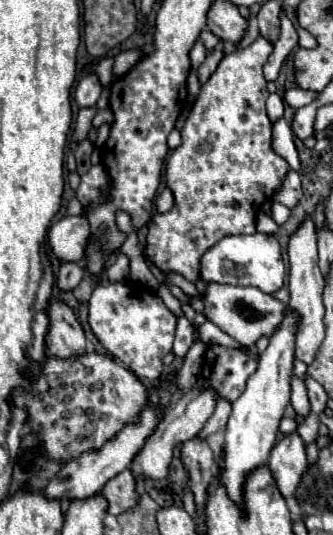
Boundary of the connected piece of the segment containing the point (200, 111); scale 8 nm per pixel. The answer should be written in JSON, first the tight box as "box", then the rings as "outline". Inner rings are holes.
{"box":[146,37,290,281],"outline":[[[266,37],[258,39],[242,51],[224,55],[214,75],[202,85],[198,99],[182,127],[182,145],[176,147],[166,161],[166,185],[174,193],[174,207],[168,213],[156,213],[148,223],[146,255],[160,271],[176,271],[188,281],[200,275],[200,257],[226,235],[256,233],[256,213],[264,201],[270,201],[280,187],[282,177],[290,171],[288,163],[272,151],[272,123],[266,115],[264,101],[268,97],[262,67],[274,45]]]}

